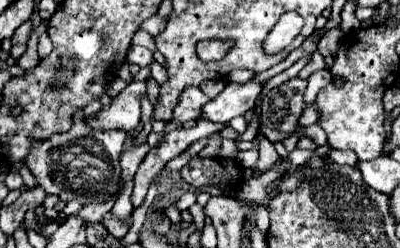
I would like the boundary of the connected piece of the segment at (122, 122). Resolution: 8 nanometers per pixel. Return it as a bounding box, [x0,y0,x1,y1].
[87,81,147,131]

